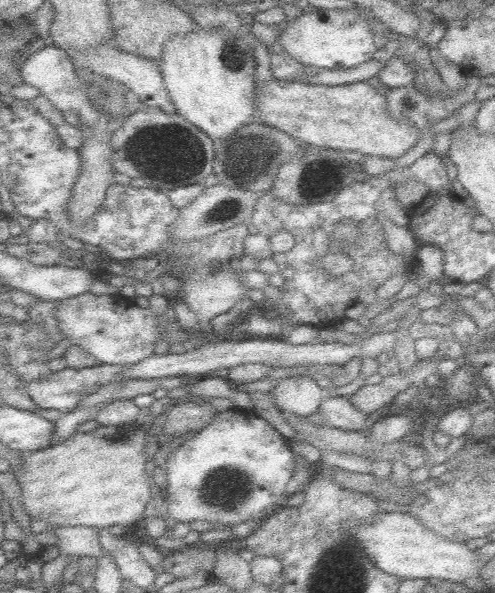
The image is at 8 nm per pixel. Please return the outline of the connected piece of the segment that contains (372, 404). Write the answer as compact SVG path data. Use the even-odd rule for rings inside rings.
M431 358L420 363L409 373L398 371L393 375L382 377L379 383L361 386L350 398L350 402L360 412L367 415L383 410L384 406L393 404L393 399L411 386L422 387L429 375L437 372L440 359Z

